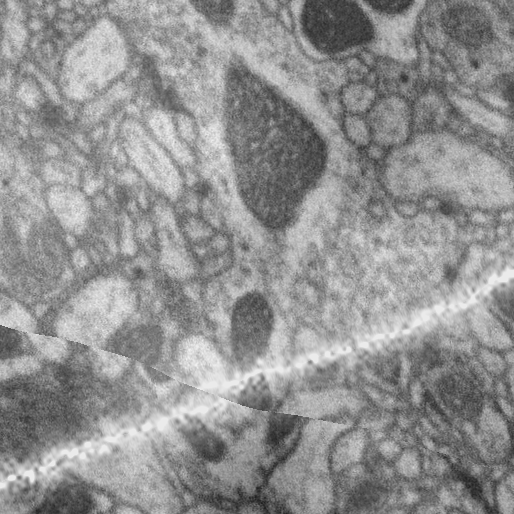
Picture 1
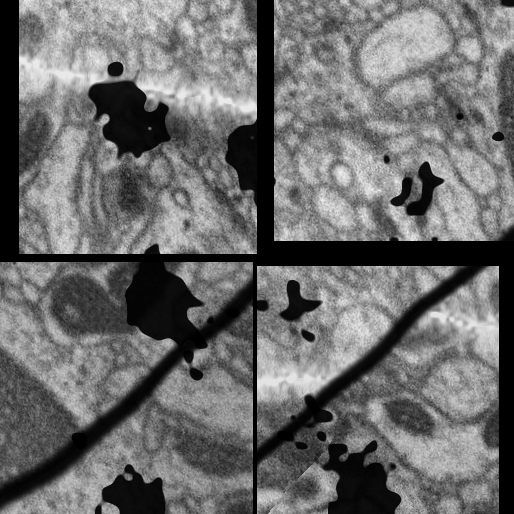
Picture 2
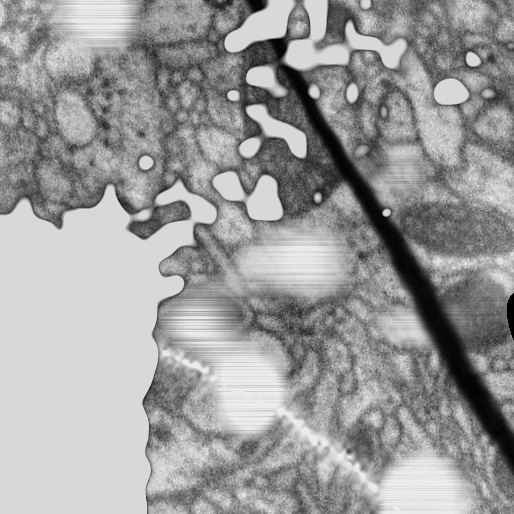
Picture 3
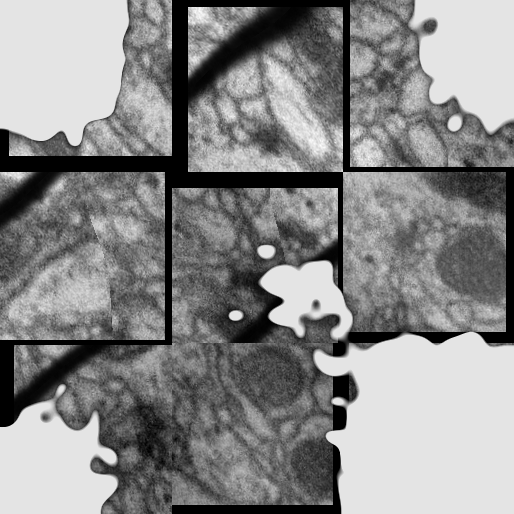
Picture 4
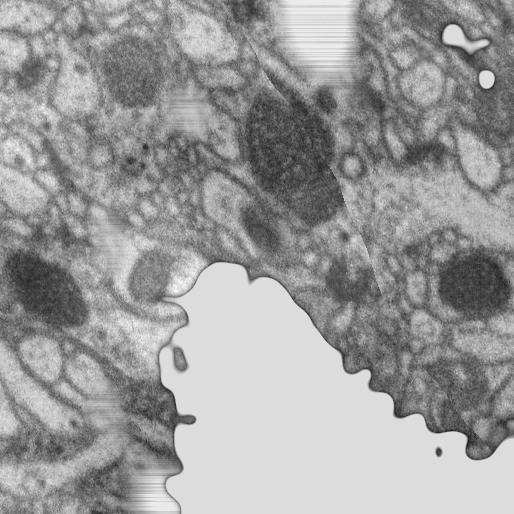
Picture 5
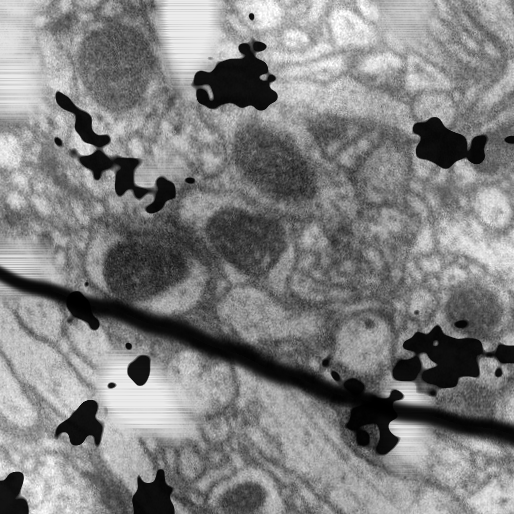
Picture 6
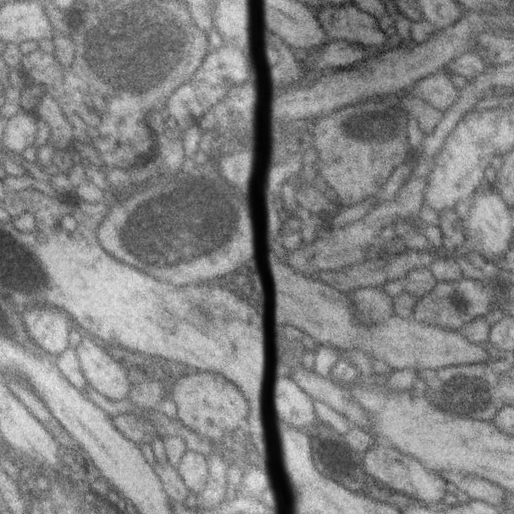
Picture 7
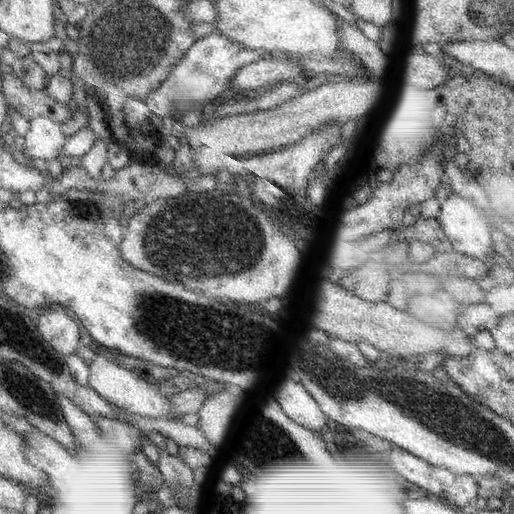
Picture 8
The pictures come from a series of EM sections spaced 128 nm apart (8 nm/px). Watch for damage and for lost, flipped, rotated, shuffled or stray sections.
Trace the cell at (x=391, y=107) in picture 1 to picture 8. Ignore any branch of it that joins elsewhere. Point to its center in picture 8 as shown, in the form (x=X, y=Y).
(x=420, y=70)

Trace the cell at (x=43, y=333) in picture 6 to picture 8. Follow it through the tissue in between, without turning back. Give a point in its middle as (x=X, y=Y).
(x=56, y=327)

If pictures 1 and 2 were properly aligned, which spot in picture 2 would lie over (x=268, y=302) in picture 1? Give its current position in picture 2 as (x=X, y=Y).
(x=50, y=17)

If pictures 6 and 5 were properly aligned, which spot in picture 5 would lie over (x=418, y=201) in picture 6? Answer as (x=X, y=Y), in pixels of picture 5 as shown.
(x=411, y=171)

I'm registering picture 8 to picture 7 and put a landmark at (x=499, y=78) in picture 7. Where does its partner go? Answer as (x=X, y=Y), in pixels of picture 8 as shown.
(x=478, y=65)

